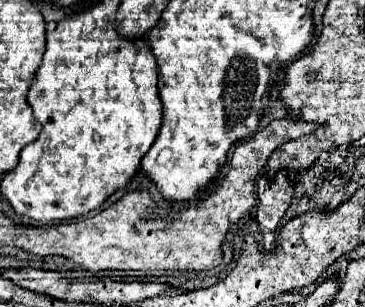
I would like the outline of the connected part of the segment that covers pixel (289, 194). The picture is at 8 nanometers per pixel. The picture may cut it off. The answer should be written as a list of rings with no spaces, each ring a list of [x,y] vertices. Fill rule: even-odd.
[[[277,171],[275,181],[269,181],[267,175],[259,177],[257,181],[257,213],[255,213],[255,221],[261,229],[263,237],[263,245],[265,249],[273,249],[275,247],[275,233],[279,227],[281,217],[285,215],[291,199],[293,199],[293,187],[287,179],[285,171]]]

